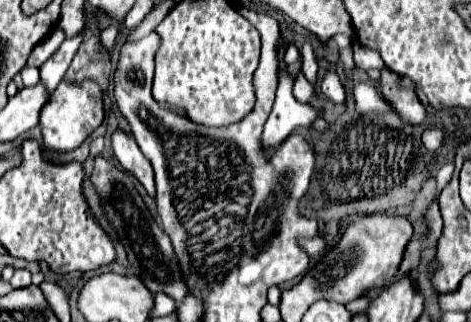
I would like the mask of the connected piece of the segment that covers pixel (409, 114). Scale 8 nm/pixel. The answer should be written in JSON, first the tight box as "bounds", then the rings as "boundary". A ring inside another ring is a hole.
{"bounds":[381,69,427,125],"boundary":[[[389,69],[381,71],[381,93],[383,97],[393,105],[393,109],[401,115],[403,121],[411,123],[411,125],[419,125],[427,121],[427,111],[423,107],[423,103],[419,101],[419,97],[413,91],[407,91],[399,85],[401,77]]]}

